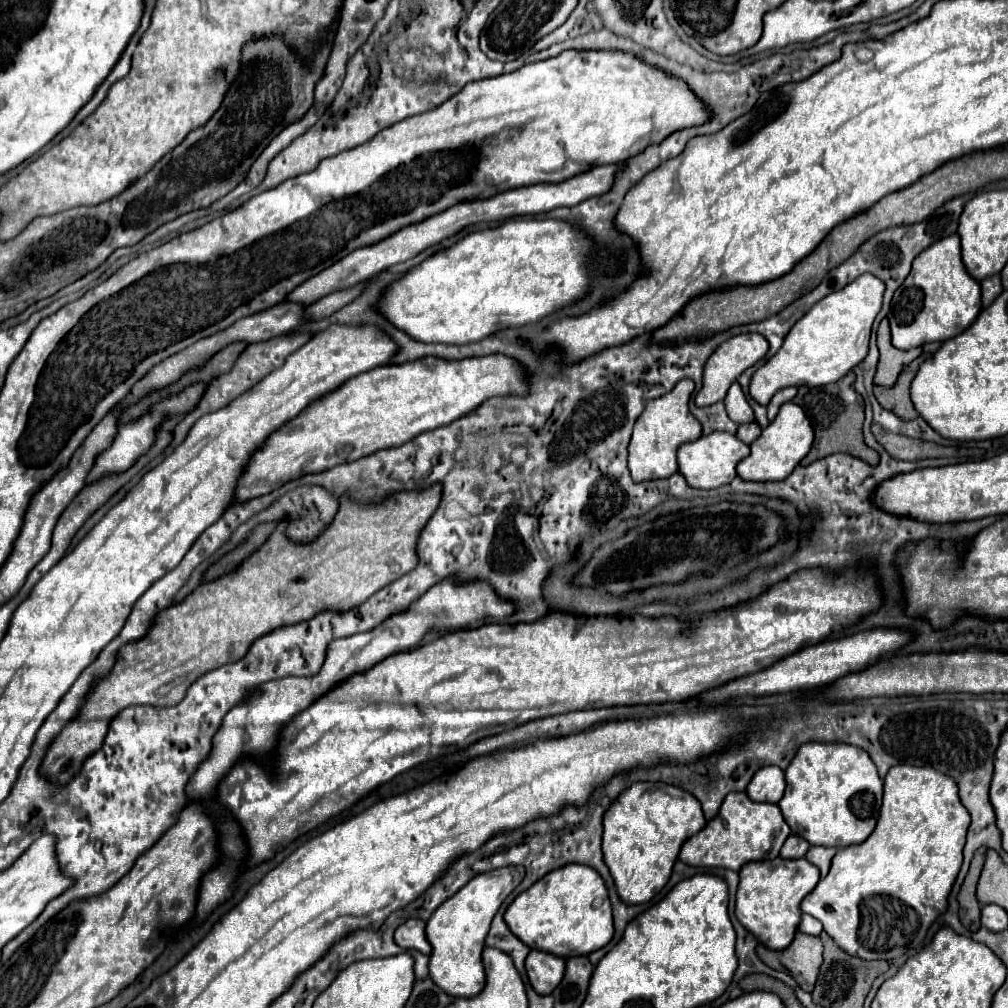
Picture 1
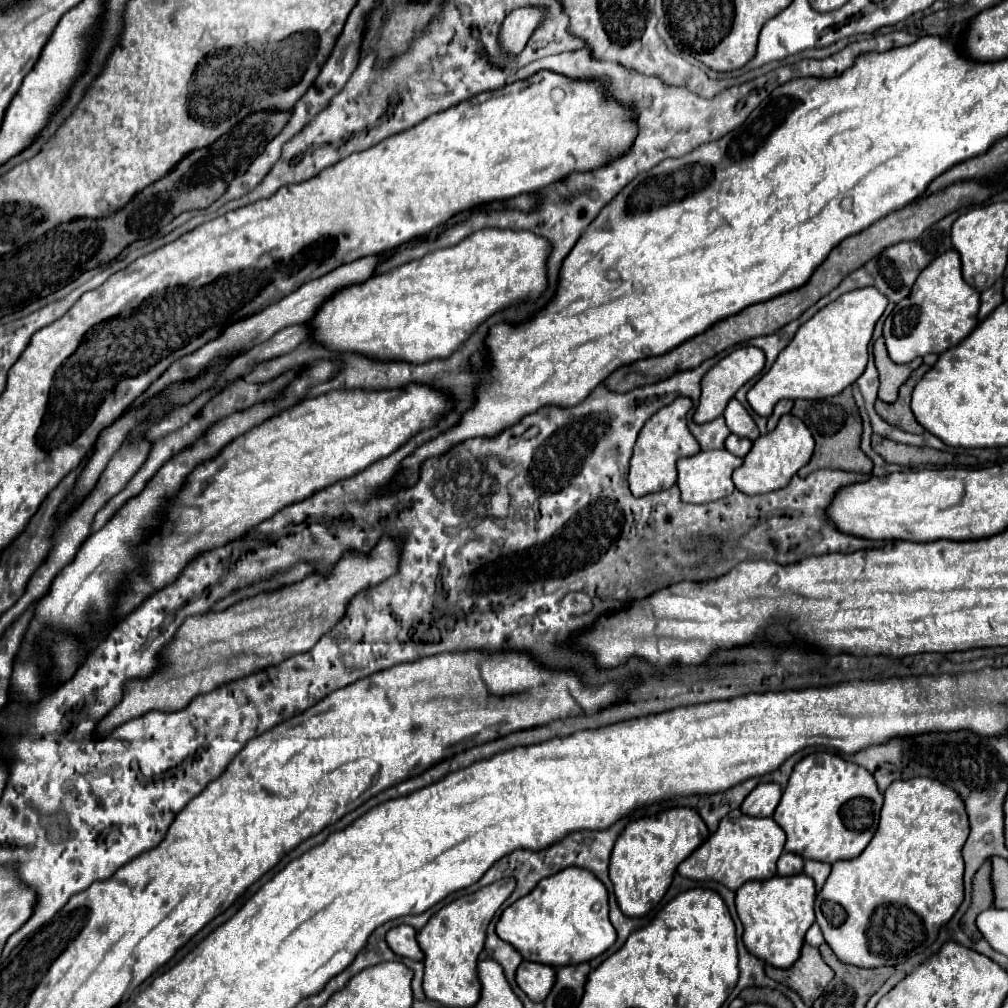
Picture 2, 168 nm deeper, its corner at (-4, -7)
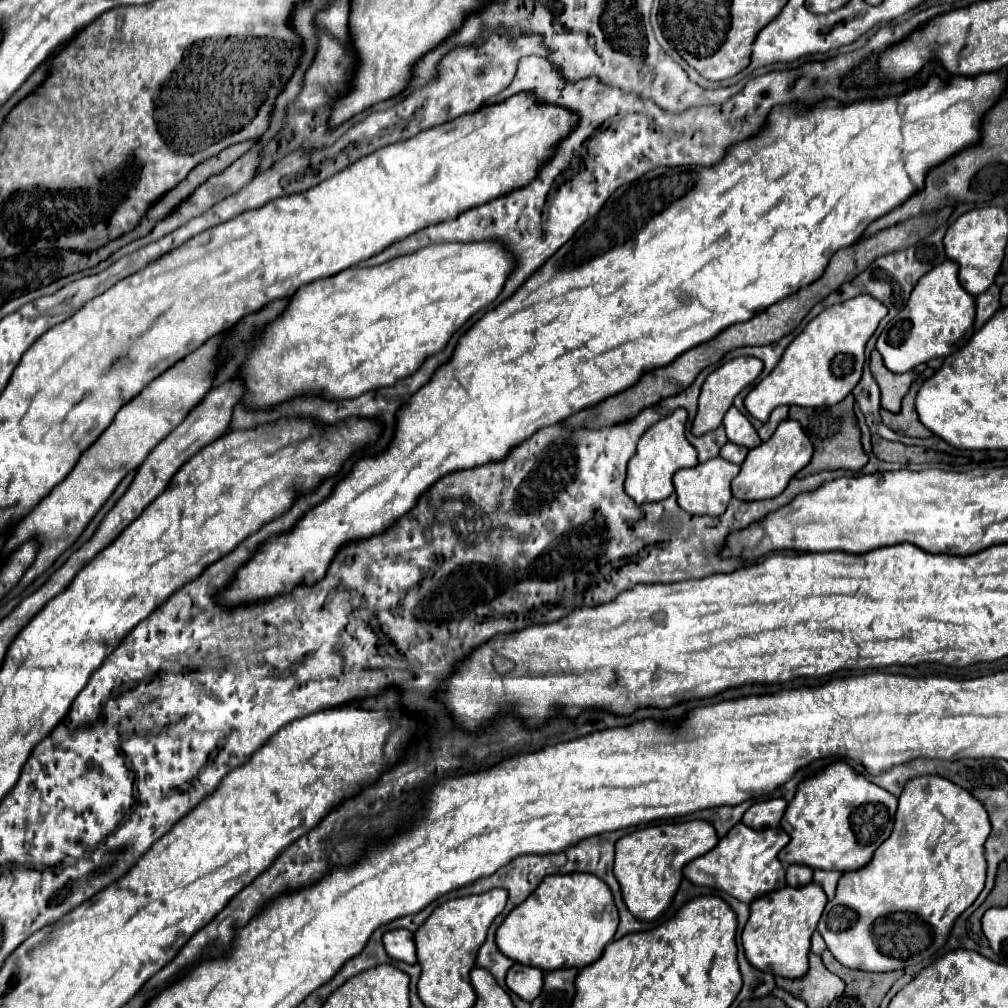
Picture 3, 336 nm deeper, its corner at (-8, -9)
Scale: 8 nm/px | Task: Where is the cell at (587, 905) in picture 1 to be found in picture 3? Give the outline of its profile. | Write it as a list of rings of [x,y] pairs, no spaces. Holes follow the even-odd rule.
[[[592,873],[548,875],[538,889],[518,905],[498,927],[496,943],[510,959],[554,971],[592,965],[604,953],[618,929],[618,911],[608,885]]]

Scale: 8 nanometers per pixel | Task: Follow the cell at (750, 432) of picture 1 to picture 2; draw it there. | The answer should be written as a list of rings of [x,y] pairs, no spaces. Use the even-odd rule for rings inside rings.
[[[730,435],[730,437],[726,439],[726,449],[728,449],[730,453],[734,453],[736,457],[746,457],[746,453],[750,451],[750,447],[752,447],[752,443],[750,443],[748,439],[744,439],[744,437]]]

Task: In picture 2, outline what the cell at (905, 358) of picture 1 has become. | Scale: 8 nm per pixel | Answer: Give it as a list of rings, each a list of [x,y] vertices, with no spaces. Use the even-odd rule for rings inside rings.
[[[876,339],[874,341],[874,363],[880,373],[880,389],[878,389],[878,399],[886,403],[894,403],[898,397],[900,385],[910,377],[910,373],[916,370],[922,363],[922,357],[917,357],[906,365],[894,365],[886,353],[884,341]]]

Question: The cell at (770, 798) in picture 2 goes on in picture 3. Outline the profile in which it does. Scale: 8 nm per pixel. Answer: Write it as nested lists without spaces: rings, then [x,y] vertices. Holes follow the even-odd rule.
[[[766,799],[754,803],[742,817],[742,823],[752,829],[766,829],[766,827],[778,827],[782,815],[786,809],[784,799]]]

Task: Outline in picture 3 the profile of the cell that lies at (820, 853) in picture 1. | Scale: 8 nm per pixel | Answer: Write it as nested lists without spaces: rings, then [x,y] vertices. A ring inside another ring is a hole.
[[[814,869],[814,883],[818,883],[824,893],[828,895],[828,899],[834,897],[834,891],[836,891],[836,883],[840,879],[842,873],[838,871],[826,871],[826,869]]]

